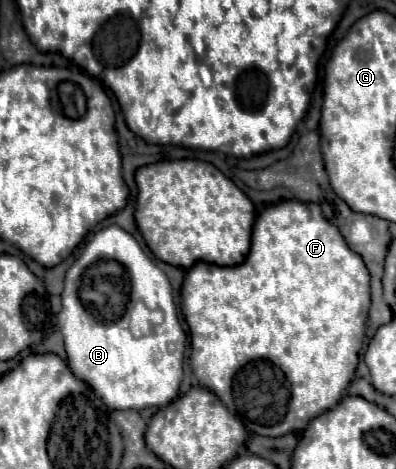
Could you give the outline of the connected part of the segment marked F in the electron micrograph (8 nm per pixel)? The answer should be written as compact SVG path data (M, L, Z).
M285 200L281 204L271 204L271 206L265 206L263 210L259 210L259 216L253 226L251 252L243 264L239 264L235 268L219 268L219 266L207 264L207 262L197 262L191 270L187 270L183 290L181 290L181 300L183 300L185 322L189 326L189 336L191 336L189 362L191 362L193 374L197 376L201 386L215 392L223 400L223 404L227 404L227 408L235 416L241 418L241 422L245 424L245 428L249 432L259 434L259 436L277 438L277 436L285 436L289 432L297 434L297 432L305 430L309 420L313 420L321 412L333 408L341 400L343 392L347 390L347 386L355 374L355 368L357 368L359 350L361 350L363 336L365 336L367 310L371 304L369 272L367 272L361 256L357 256L355 252L349 250L341 232L331 222L327 222L323 218L319 204Z

